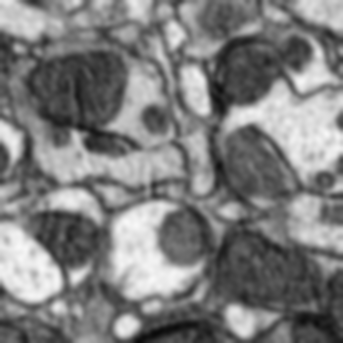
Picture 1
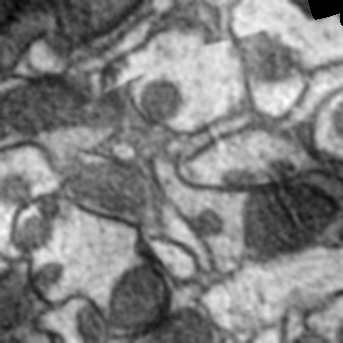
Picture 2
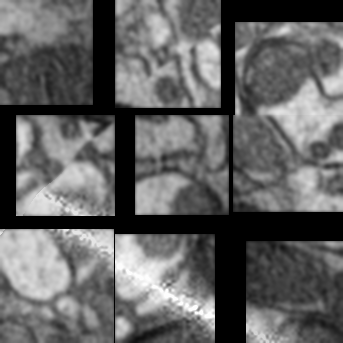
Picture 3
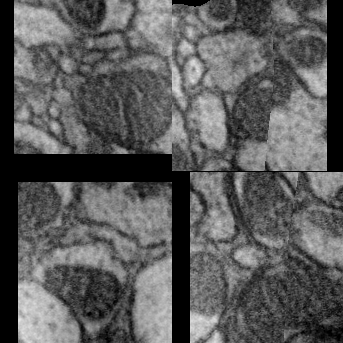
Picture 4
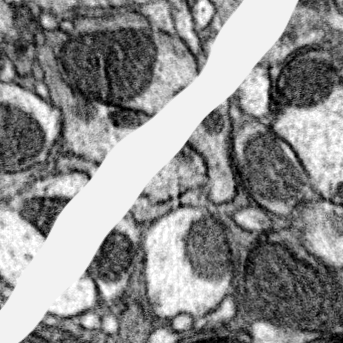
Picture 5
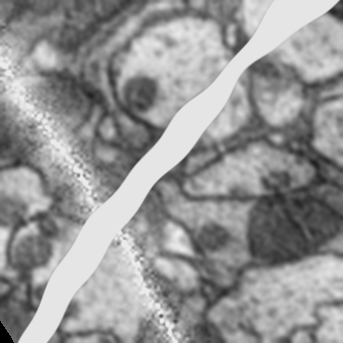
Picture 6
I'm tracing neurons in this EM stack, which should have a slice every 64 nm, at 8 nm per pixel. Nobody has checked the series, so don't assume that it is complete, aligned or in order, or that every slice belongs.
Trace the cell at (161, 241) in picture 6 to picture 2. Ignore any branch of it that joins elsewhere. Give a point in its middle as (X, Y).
(177, 229)

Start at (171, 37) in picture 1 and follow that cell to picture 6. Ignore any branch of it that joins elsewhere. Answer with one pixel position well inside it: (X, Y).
(265, 303)

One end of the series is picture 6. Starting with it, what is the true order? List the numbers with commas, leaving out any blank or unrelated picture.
6, 2, 3, 1, 5, 4

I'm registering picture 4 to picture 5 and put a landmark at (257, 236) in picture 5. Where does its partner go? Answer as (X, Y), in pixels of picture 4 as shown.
(254, 271)

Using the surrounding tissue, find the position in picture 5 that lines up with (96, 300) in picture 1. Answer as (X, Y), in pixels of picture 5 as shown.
(131, 317)

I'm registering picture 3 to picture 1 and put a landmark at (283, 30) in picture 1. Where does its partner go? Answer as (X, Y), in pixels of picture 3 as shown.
(311, 31)

